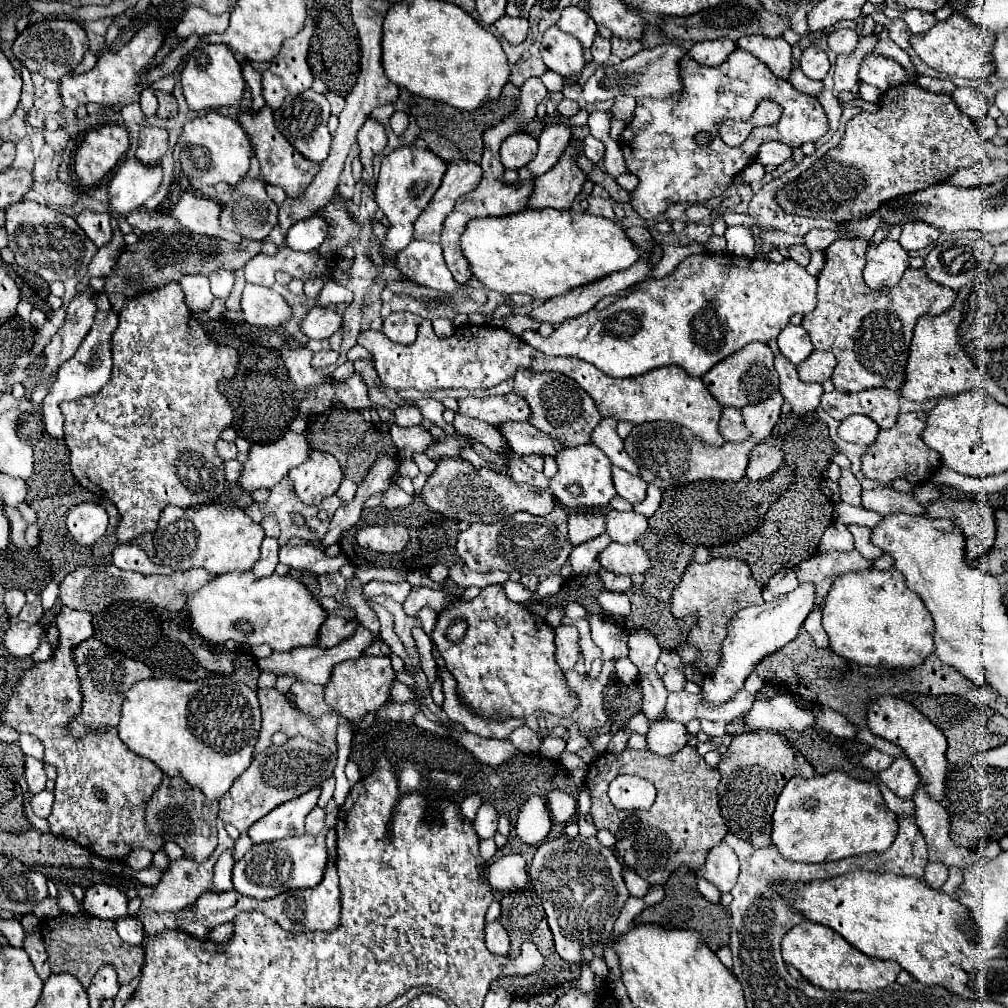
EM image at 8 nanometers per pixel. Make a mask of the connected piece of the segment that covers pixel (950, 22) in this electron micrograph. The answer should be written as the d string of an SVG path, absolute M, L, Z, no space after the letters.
M952 14L944 22L936 22L936 26L926 34L912 34L910 44L914 52L920 56L920 60L926 62L936 72L960 76L966 80L980 80L994 74L992 60L994 36L990 36L990 32L978 32L978 28L974 28L970 20L966 20L962 14Z

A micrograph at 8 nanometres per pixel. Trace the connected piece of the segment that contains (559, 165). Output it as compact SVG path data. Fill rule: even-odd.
M570 142L560 160L542 176L534 180L534 196L530 208L556 208L568 210L580 194L586 174L576 164L582 156L582 142Z

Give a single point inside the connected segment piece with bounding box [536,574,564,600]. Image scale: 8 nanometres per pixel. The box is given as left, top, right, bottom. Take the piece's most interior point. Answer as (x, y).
(551, 585)

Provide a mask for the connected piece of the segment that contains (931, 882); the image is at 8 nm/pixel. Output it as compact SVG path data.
M928 864L924 878L926 878L928 886L940 890L948 878L948 868L944 864Z

